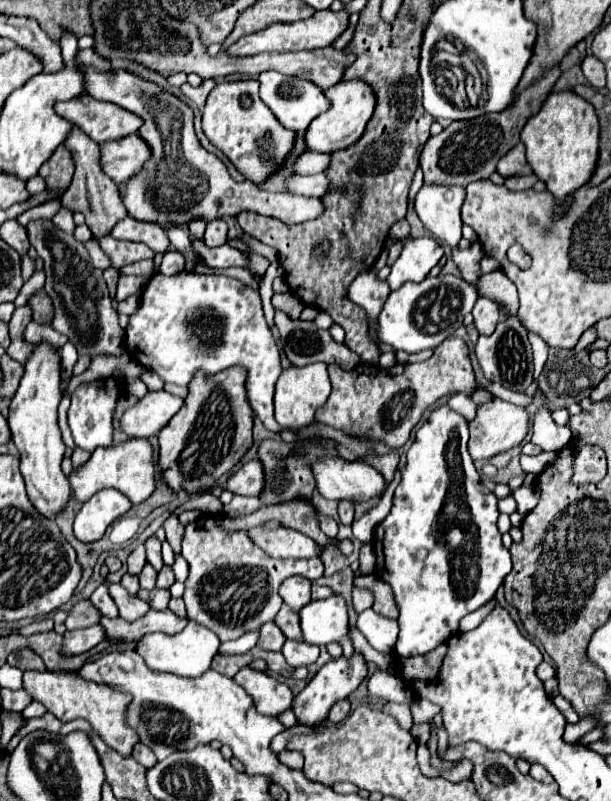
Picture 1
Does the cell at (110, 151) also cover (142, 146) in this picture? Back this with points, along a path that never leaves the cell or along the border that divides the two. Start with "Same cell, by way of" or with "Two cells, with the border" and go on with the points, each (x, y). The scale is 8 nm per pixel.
Same cell, by way of (126, 150)

